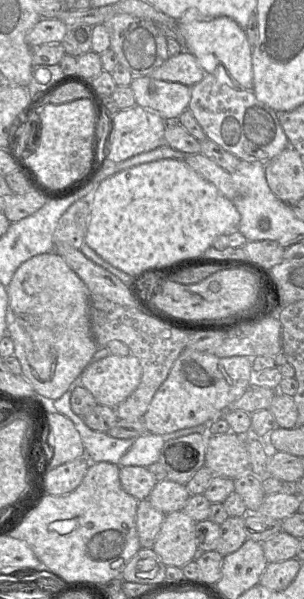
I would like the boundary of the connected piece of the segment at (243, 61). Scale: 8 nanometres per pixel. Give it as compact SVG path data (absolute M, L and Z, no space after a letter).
M225 16L215 17L209 21L179 23L179 25L185 38L184 50L188 50L195 56L204 72L213 73L219 65L223 65L237 84L252 91L252 46L245 29L235 20Z

